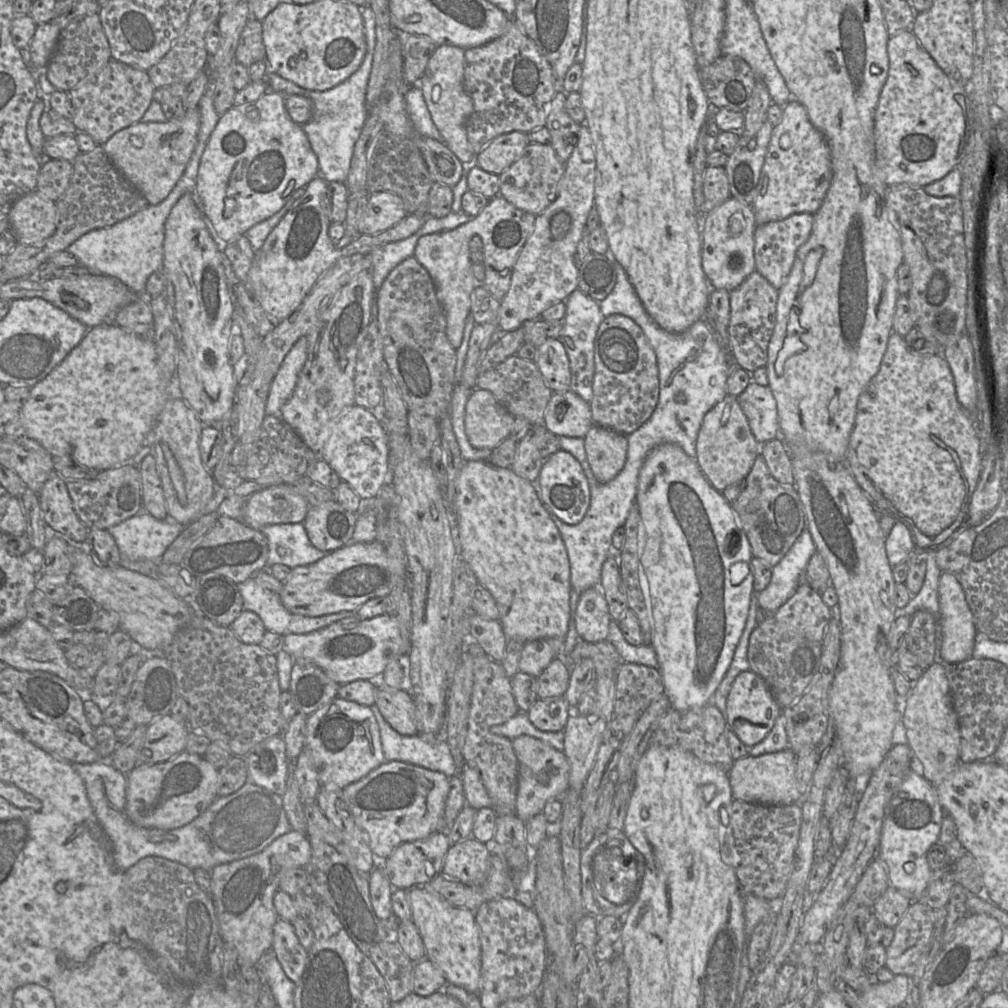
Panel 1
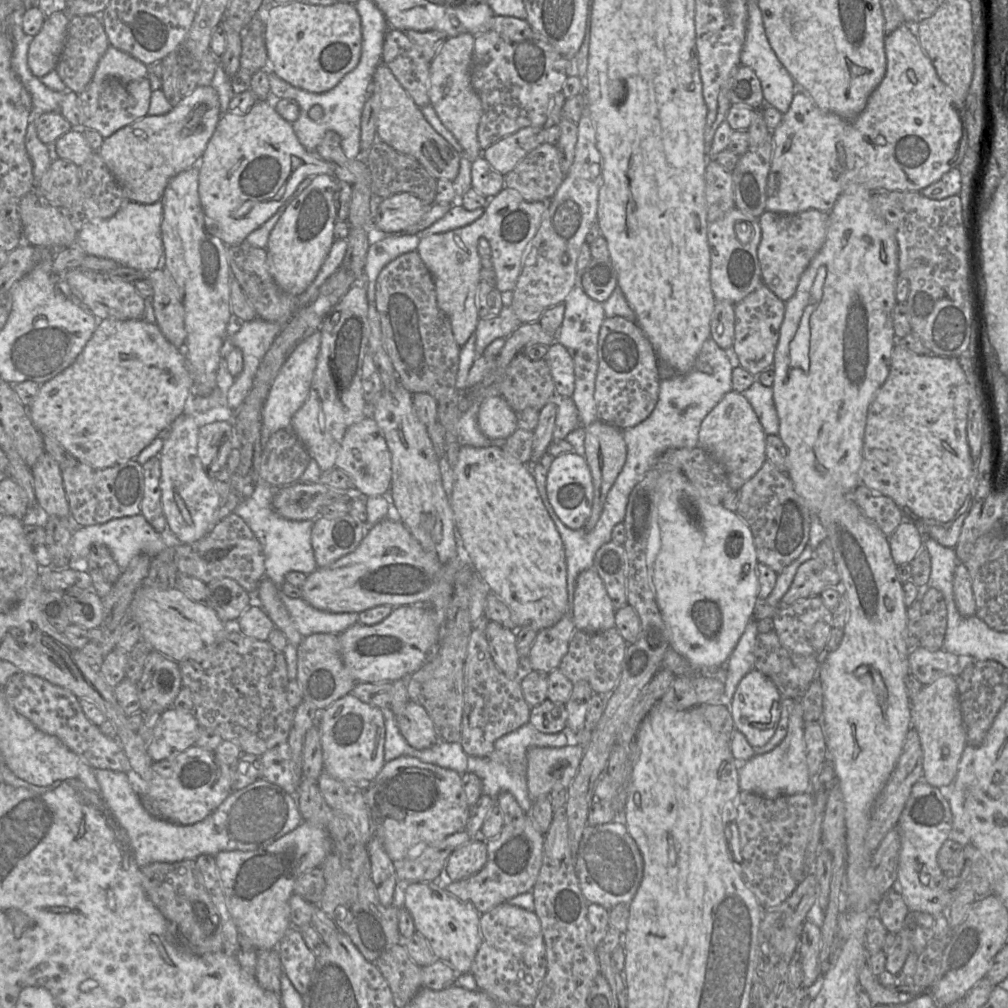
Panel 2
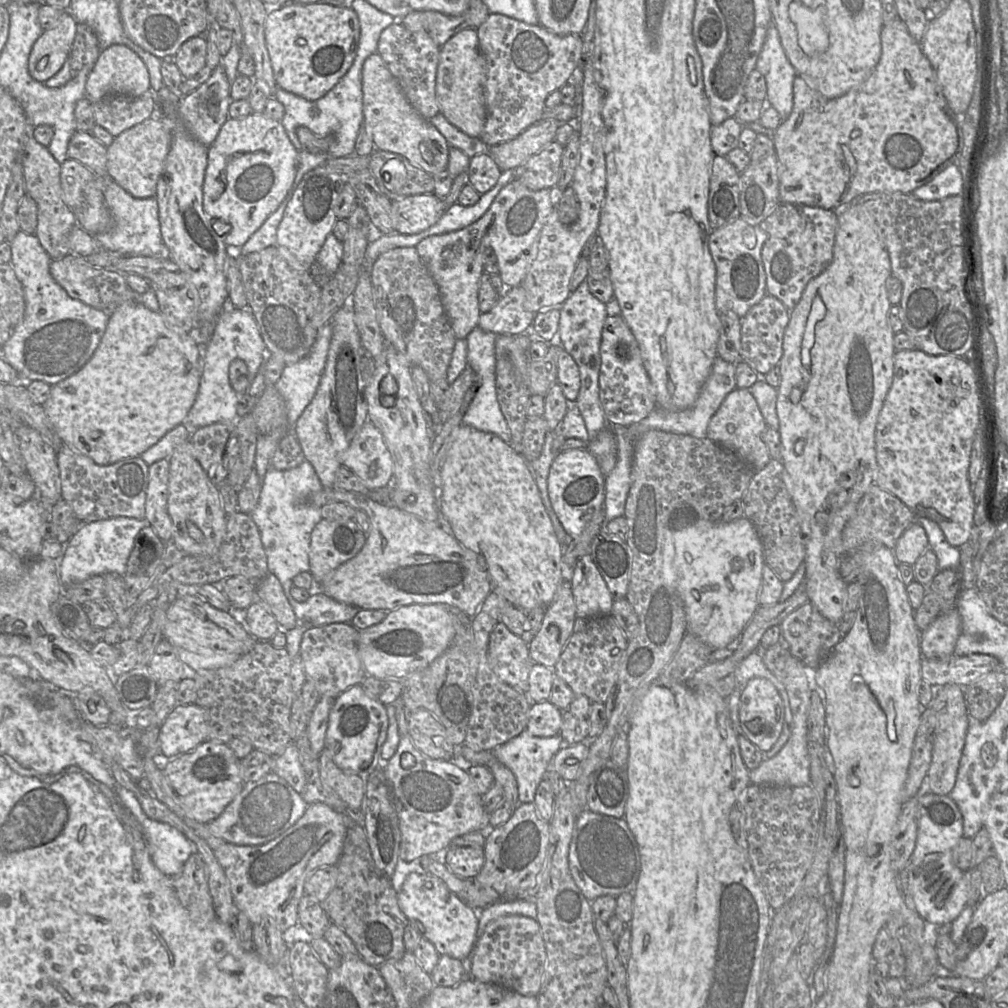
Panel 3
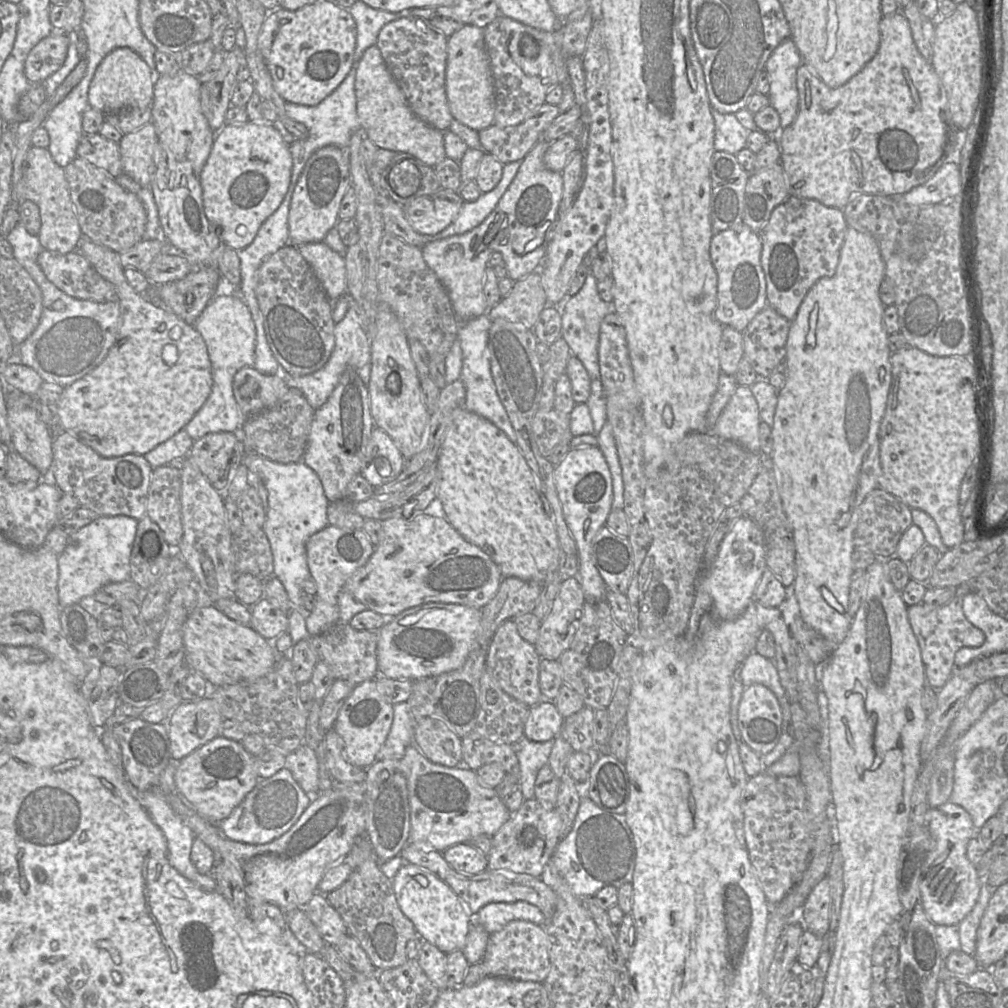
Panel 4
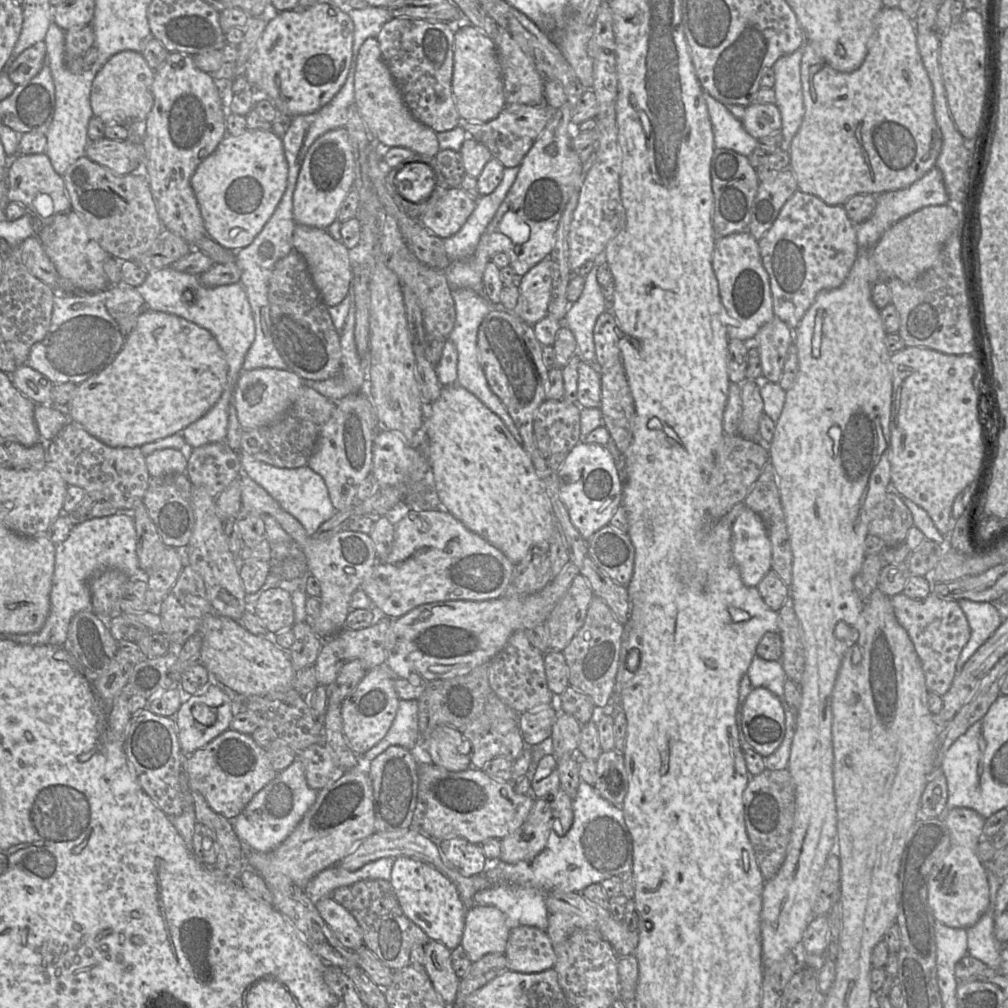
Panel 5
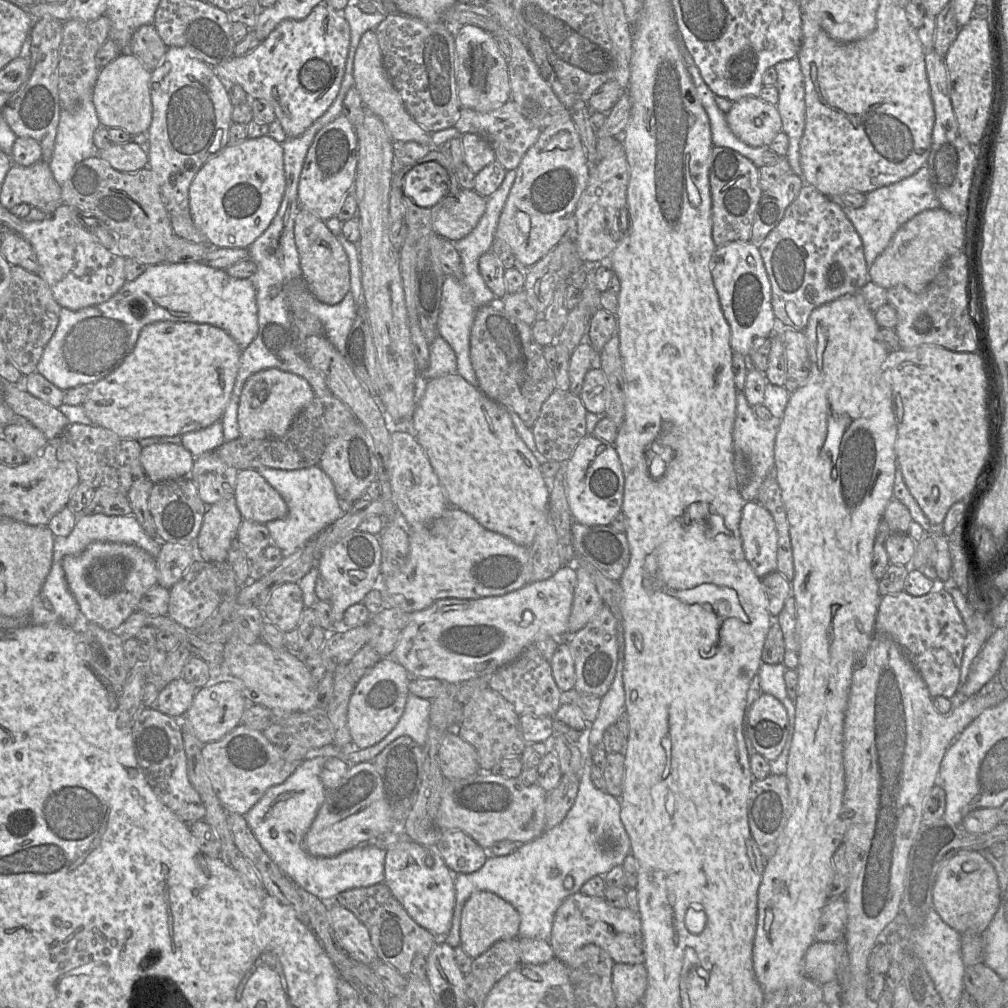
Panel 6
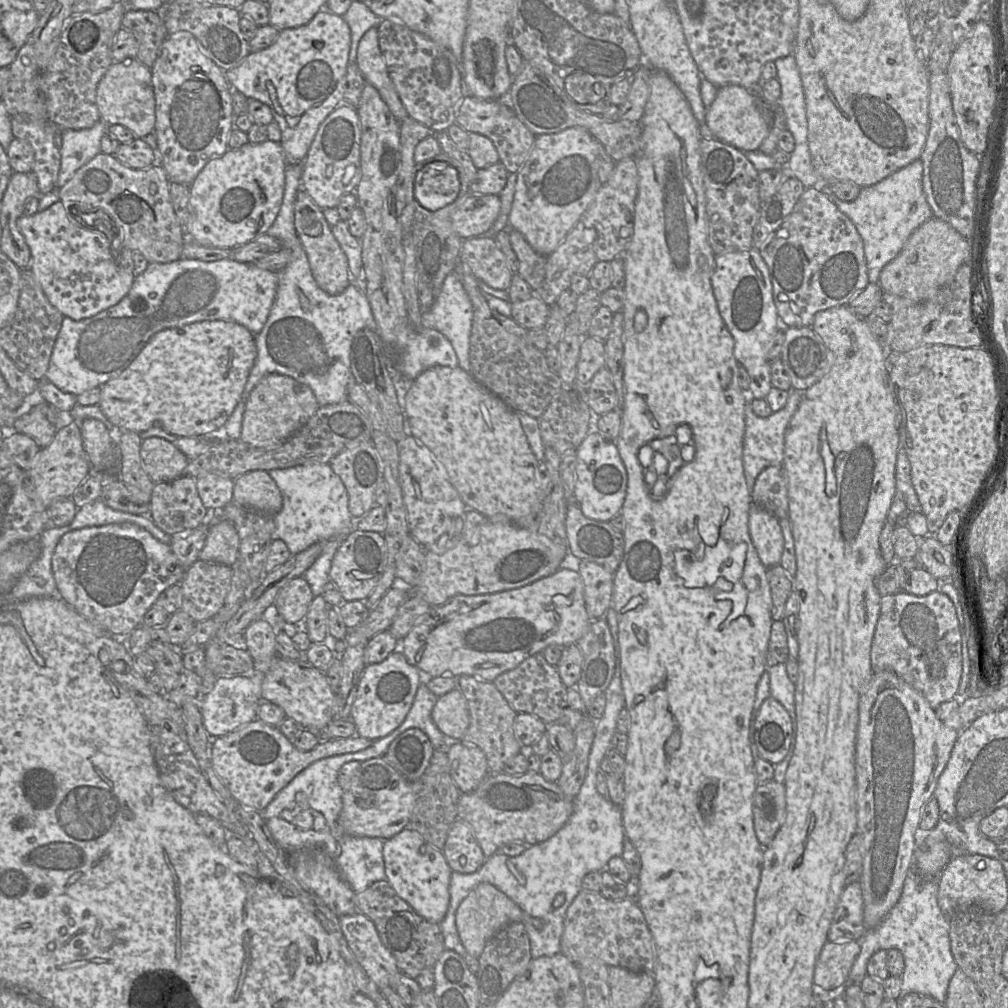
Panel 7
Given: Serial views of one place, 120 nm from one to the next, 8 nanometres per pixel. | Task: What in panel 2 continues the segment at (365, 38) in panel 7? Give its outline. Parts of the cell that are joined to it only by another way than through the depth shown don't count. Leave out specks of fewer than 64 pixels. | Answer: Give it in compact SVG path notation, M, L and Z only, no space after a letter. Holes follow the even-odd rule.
M382 62L373 74L371 95L376 115L377 139L416 159L436 180L447 179L452 182L457 177L462 154L434 130L422 114L421 108Z

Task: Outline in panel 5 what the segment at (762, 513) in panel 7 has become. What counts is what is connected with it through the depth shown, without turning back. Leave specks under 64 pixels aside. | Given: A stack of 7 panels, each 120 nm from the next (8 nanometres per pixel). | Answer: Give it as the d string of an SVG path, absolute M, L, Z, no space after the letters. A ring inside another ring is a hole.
M745 507L732 525L732 554L746 586L757 587L771 570L771 542L762 518Z

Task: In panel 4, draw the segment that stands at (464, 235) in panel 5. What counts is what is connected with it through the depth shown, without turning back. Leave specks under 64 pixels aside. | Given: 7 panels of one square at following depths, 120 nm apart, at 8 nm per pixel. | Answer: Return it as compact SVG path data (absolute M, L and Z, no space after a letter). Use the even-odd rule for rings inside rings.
M521 161L504 164L501 180L496 187L490 192L482 193L479 198L473 202L463 202L456 219L443 231L435 235L424 235L424 244L466 233L481 224L495 209L520 166Z

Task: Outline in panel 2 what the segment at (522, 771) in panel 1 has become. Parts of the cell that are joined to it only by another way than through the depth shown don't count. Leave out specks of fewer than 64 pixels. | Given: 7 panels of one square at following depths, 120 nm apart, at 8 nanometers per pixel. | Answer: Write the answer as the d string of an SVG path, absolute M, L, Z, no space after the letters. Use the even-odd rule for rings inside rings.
M585 746L531 747L527 751L527 787L534 802L553 789L568 788L574 779Z

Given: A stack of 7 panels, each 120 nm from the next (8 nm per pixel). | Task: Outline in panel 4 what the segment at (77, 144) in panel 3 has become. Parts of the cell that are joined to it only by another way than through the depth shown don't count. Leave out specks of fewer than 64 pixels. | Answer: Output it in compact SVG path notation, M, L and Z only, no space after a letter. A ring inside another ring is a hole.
M84 133L78 144L76 154L79 158L85 159L104 170L113 178L123 173L119 144L98 133Z

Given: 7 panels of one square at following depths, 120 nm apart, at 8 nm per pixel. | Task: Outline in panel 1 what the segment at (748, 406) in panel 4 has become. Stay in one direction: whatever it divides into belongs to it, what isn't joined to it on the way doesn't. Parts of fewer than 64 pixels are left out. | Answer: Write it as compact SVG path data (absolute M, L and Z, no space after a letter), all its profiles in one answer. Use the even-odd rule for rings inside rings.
M726 395L704 416L696 440L696 462L709 483L719 492L743 484L759 454L759 444L737 397Z

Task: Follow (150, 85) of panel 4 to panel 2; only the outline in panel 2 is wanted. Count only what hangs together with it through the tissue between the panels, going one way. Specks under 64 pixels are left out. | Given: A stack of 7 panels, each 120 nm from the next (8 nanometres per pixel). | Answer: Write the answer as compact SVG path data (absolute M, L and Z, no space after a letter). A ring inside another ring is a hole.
M110 45L100 59L91 82L101 83L108 78L131 82L147 75L148 67L145 64Z

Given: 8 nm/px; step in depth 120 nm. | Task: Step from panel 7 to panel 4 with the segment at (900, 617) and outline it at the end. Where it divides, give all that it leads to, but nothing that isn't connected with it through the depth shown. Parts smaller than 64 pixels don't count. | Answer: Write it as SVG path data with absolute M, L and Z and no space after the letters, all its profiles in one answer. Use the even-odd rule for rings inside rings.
M973 582L957 588L957 595L945 605L935 606L922 602L907 608L909 623L920 647L927 684L937 690L945 685L956 669L956 653L963 647L976 648L985 642L985 634L973 626L963 613L963 598L973 591Z

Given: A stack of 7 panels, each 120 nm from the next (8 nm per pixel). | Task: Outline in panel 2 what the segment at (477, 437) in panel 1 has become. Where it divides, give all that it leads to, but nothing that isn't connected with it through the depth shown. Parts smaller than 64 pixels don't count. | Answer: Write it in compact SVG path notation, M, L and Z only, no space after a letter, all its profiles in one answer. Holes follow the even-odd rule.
M489 396L479 407L477 424L489 439L507 439L518 428L518 413L502 396Z

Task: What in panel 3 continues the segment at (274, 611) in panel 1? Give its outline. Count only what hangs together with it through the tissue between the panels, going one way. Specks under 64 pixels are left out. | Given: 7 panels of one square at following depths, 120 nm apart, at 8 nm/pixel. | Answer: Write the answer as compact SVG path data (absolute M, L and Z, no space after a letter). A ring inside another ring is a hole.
M317 588L309 591L310 596L305 602L288 601L299 623L310 626L351 623L360 610L330 598Z

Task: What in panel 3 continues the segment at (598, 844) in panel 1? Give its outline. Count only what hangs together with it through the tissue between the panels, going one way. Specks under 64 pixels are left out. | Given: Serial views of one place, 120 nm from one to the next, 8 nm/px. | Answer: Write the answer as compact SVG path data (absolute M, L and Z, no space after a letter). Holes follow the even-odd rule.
M588 808L577 817L568 854L571 875L589 901L611 895L620 896L623 893L633 893L641 871L641 860L637 841L624 818L615 818L608 815L595 813Z

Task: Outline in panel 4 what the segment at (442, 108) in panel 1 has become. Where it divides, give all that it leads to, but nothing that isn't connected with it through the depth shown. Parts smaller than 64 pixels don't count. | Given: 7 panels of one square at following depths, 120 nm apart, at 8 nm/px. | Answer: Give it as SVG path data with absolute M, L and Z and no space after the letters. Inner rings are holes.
M466 25L448 37L445 89L455 120L476 131L494 124L495 87L484 41L484 29Z

